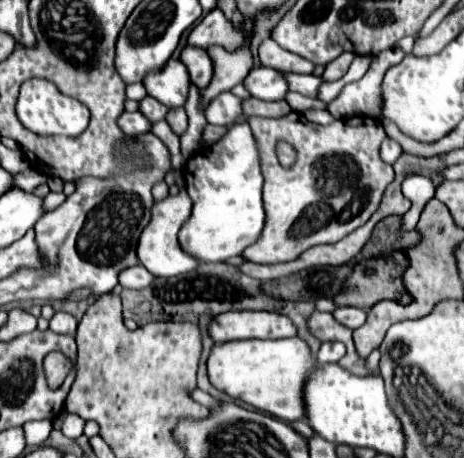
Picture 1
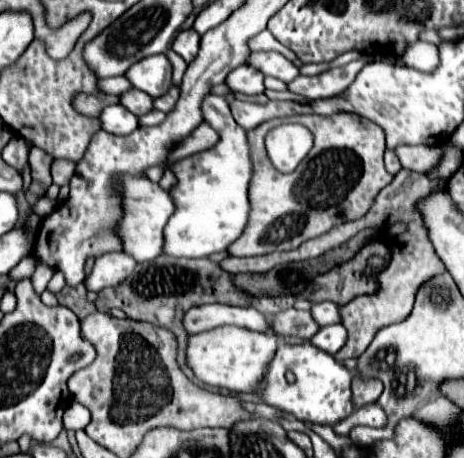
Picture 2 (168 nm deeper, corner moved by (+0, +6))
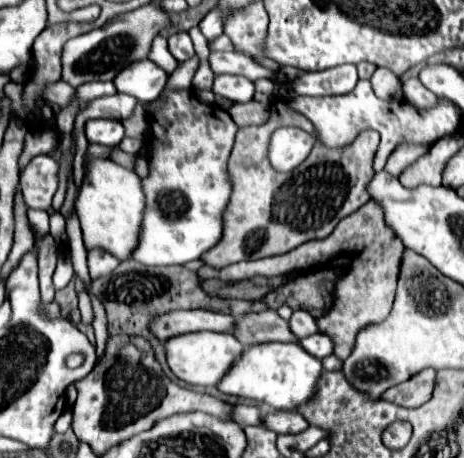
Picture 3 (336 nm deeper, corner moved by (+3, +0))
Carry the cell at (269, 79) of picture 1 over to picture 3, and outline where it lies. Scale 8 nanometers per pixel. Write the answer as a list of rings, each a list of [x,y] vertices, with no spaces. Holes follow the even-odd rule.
[[[215,76],[213,94],[219,94],[233,102],[249,102],[253,98],[255,86],[243,76]]]

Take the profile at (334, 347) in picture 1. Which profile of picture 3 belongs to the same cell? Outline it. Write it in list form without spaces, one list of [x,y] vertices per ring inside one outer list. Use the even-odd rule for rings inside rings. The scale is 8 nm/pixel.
[[[313,334],[313,336],[307,336],[307,338],[303,338],[301,340],[301,346],[311,354],[311,356],[315,356],[315,358],[325,358],[325,356],[329,356],[329,354],[333,354],[333,344],[331,344],[331,340],[327,338],[327,336],[323,336],[323,334]]]

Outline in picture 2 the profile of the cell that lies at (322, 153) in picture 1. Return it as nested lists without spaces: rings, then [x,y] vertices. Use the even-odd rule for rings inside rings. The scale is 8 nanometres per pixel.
[[[338,112],[332,116],[320,116],[320,114],[298,114],[290,118],[274,118],[258,128],[248,132],[248,142],[250,142],[250,154],[254,158],[254,178],[250,180],[250,222],[246,226],[246,234],[238,238],[230,246],[230,256],[262,256],[270,252],[286,252],[286,250],[296,250],[302,242],[322,236],[334,226],[346,224],[360,220],[374,204],[374,198],[378,192],[392,182],[392,174],[384,168],[384,150],[386,150],[386,140],[384,140],[384,130],[374,124],[368,118],[362,118],[358,114],[348,114],[348,112]],[[282,122],[298,122],[306,126],[312,136],[314,136],[314,148],[308,152],[308,156],[300,162],[298,170],[290,174],[282,174],[274,168],[270,162],[266,148],[264,148],[264,136],[268,130]]]

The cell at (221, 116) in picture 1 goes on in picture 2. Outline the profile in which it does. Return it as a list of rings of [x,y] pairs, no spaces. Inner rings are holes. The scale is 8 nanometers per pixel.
[[[208,96],[202,102],[202,115],[218,130],[220,140],[210,150],[178,160],[172,168],[178,178],[178,184],[170,190],[176,200],[176,212],[164,232],[166,254],[176,258],[208,258],[210,254],[228,250],[228,246],[242,236],[250,216],[248,186],[254,170],[246,130],[234,130],[234,118],[226,96]]]

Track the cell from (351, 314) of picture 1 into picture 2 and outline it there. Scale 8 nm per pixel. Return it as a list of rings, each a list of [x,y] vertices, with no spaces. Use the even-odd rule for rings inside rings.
[[[320,302],[312,306],[312,314],[318,320],[320,326],[328,326],[328,324],[340,324],[342,322],[342,314],[340,314],[340,306],[334,302]]]

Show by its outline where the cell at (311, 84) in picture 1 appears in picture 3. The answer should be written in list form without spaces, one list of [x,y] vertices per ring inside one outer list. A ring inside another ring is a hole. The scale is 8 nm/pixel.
[[[211,52],[207,62],[215,74],[239,74],[253,82],[259,78],[273,78],[271,70],[255,64],[241,52]]]

